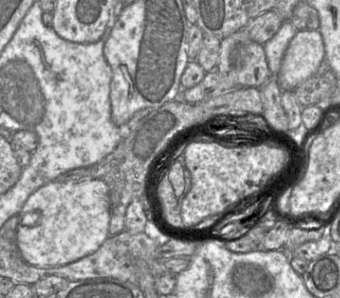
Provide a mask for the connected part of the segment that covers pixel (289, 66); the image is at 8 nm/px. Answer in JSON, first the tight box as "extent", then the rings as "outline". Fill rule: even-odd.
{"extent":[276,30,324,91],"outline":[[[300,30],[289,43],[276,81],[283,91],[294,90],[318,70],[324,59],[320,31]]]}

